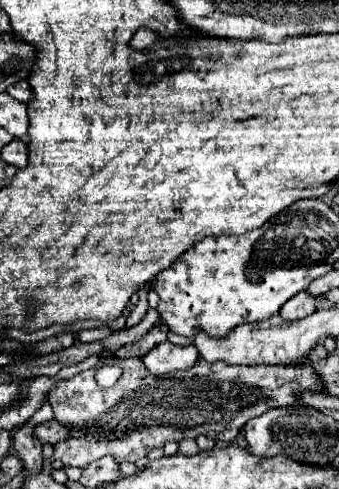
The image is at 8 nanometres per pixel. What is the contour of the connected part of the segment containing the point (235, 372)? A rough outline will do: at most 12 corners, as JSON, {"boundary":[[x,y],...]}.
{"boundary":[[115,359],[49,393],[55,459],[139,461],[169,441],[233,441],[299,391],[309,365],[197,363],[155,377]]}

